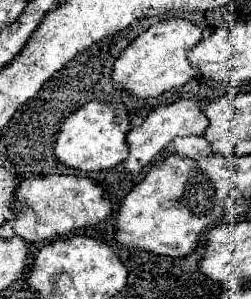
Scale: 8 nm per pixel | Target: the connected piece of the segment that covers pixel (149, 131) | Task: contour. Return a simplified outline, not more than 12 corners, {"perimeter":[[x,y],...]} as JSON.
{"perimeter":[[200,99],[156,107],[126,141],[138,173],[176,135],[204,135]]}

